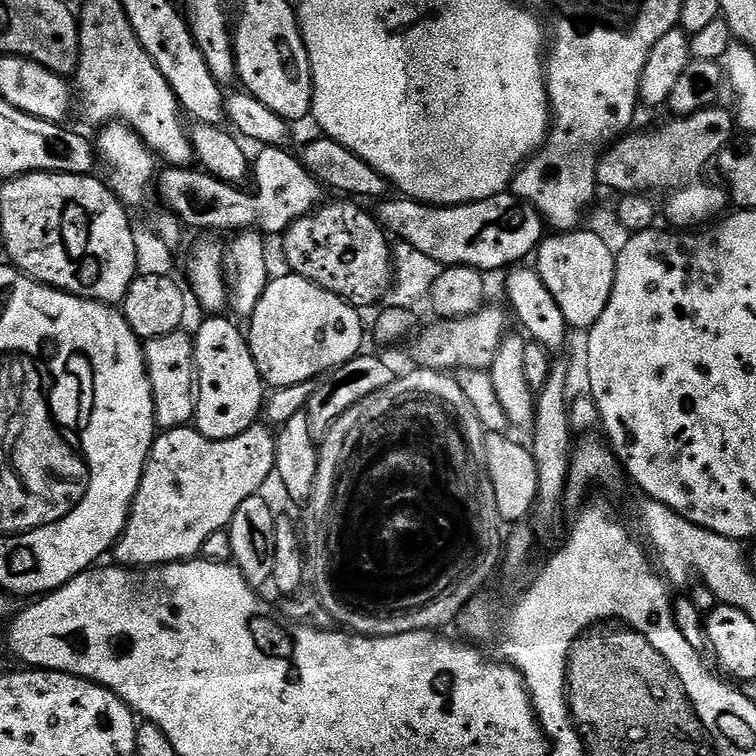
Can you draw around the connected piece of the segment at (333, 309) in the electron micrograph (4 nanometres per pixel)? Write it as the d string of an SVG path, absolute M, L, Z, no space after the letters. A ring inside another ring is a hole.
M287 275L269 279L246 327L250 354L265 385L273 389L315 381L361 355L364 344L364 326L357 309L306 278Z

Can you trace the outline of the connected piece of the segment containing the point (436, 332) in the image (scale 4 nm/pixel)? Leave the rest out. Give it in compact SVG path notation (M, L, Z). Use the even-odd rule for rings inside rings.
M481 306L476 311L457 320L437 319L435 324L421 327L415 333L416 341L412 344L412 360L417 369L451 373L460 368L488 370L492 359L506 335L504 312L500 308Z

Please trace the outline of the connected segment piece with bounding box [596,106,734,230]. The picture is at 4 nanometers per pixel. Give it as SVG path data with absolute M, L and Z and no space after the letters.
M720 107L704 108L689 116L672 118L669 119L669 124L664 124L653 132L633 131L615 141L596 166L597 185L601 189L609 188L615 194L648 194L651 193L651 188L676 188L669 194L664 208L662 204L663 219L665 216L672 223L669 225L673 229L692 230L715 221L725 211L723 208L729 207L730 197L727 191L723 187L715 188L704 180L684 183L691 176L698 175L700 168L706 167L711 160L713 163L733 139L733 113Z

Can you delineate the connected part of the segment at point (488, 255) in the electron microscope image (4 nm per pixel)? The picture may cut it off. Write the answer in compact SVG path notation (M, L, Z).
M505 190L497 196L491 196L485 200L475 200L469 204L450 204L437 206L435 204L422 204L418 200L407 198L385 199L378 211L378 219L385 231L391 234L397 241L409 244L416 250L420 250L427 257L432 258L443 266L454 268L475 268L481 274L496 272L499 268L511 269L533 255L540 247L541 240L546 236L546 225L540 217L539 210L533 204L527 204L513 196L511 191Z

